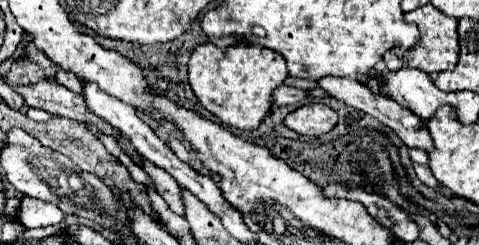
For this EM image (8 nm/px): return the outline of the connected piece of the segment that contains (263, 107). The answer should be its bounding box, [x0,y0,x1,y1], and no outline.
[188,42,288,130]

